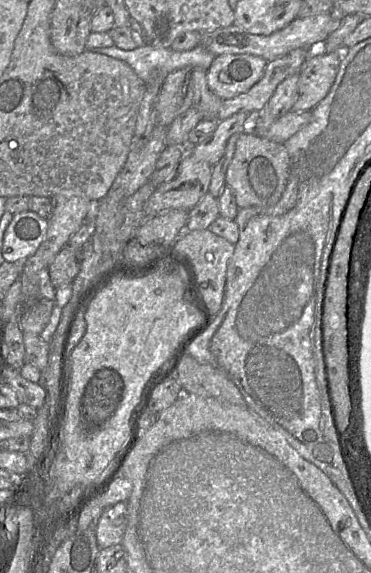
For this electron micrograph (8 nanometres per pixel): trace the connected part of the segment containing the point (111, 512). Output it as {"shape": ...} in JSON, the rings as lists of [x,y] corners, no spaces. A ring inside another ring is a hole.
{"shape":[[[118,502],[106,508],[101,515],[95,534],[100,549],[121,544],[127,527],[127,503]]]}

